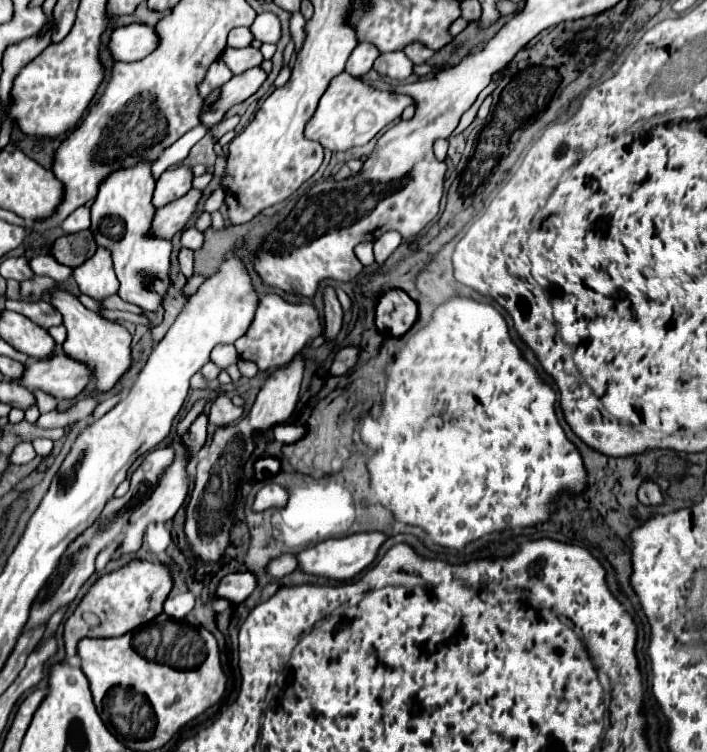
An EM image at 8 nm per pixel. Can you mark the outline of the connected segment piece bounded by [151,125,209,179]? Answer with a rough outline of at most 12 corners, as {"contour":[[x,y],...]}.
{"contour":[[199,125],[175,141],[151,167],[159,179],[167,167],[181,163],[209,131]]}

